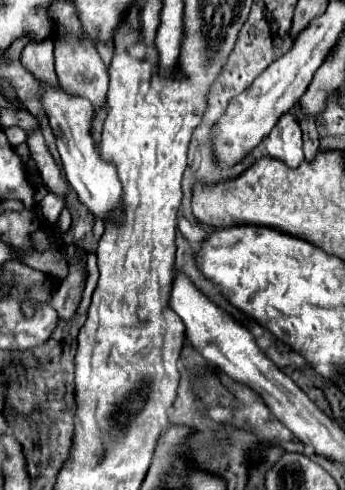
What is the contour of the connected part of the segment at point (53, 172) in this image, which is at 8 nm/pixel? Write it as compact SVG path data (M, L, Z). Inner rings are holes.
M38 129L34 131L28 131L26 133L26 143L28 143L28 151L30 151L30 157L34 159L36 163L36 169L44 181L44 185L58 197L62 197L66 201L68 197L68 185L66 181L62 179L62 173L60 173L60 165L58 161L54 159L54 155L48 151L46 147L46 141L44 141L44 135Z

